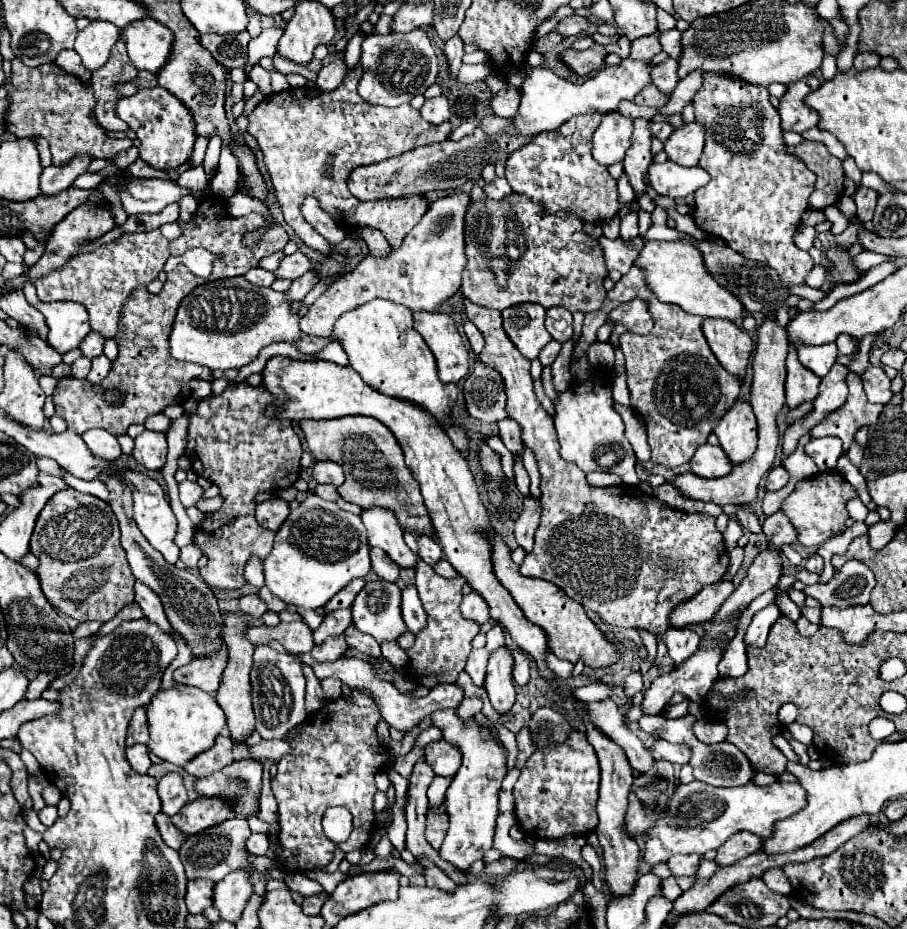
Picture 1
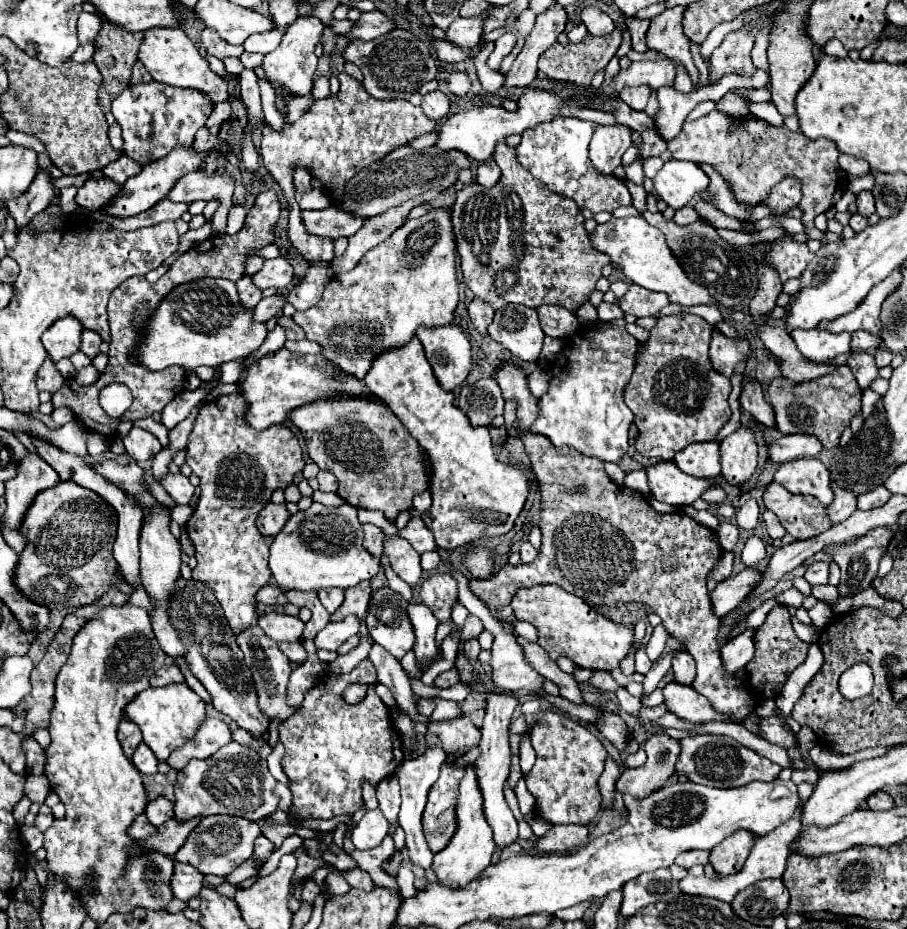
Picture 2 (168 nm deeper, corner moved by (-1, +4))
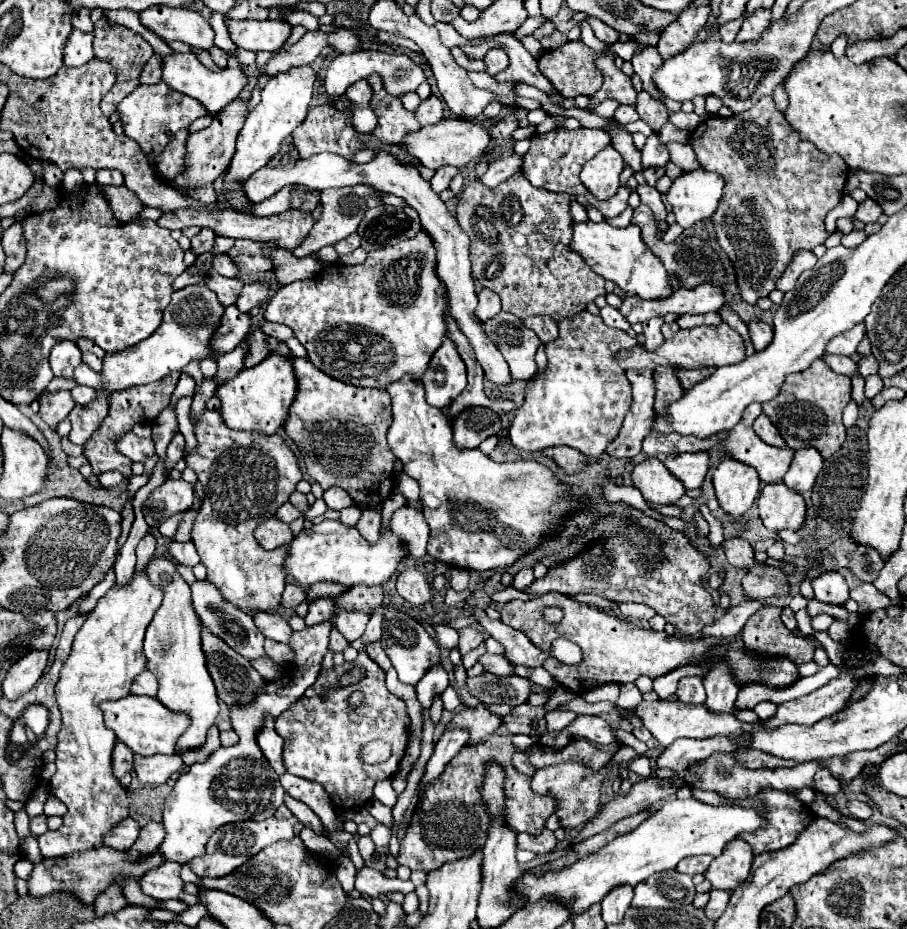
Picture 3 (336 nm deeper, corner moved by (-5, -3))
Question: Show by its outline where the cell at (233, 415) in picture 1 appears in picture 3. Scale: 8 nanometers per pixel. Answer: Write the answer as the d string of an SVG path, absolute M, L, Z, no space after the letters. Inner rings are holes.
M206 410L194 432L198 438L198 450L194 454L186 454L184 460L186 466L196 472L198 480L204 486L204 502L192 526L192 542L200 554L202 564L208 568L206 580L220 590L226 602L234 604L248 616L254 616L256 612L276 612L280 608L280 596L286 586L282 568L286 546L264 550L254 538L254 528L258 526L258 520L268 520L270 516L274 516L276 510L284 502L288 502L290 494L296 490L296 484L302 480L298 458L280 436L262 436L256 432L232 430L224 424L220 412Z

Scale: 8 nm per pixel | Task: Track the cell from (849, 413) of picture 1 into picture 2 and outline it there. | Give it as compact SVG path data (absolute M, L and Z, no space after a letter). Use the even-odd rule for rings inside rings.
M838 365L832 373L802 383L778 375L770 381L768 387L768 399L776 413L776 429L782 435L814 435L824 445L824 449L832 449L838 445L842 431L850 425L850 417L860 409L860 397L862 391L848 365Z

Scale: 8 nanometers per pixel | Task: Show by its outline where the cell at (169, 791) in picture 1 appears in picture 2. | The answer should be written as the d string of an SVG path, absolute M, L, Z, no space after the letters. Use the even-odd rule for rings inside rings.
M158 797L156 801L148 803L144 813L146 813L150 825L160 827L164 821L172 819L172 817L174 817L174 809L172 809L172 805L174 805L174 803L172 803L172 801L166 801L164 797Z

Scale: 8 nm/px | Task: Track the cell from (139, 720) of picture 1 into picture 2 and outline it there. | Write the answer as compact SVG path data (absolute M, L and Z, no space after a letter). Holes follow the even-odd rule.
M122 719L120 725L118 725L118 741L120 741L124 753L126 753L128 757L132 757L134 749L142 743L142 735L140 735L138 725L134 725L132 721L124 721L124 719Z

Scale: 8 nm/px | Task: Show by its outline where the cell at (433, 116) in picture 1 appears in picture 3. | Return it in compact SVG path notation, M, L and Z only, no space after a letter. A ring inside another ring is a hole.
M430 96L428 100L422 100L422 104L420 104L418 110L414 112L414 116L418 118L418 122L420 122L422 126L438 124L438 122L444 118L444 104L442 104L440 98Z

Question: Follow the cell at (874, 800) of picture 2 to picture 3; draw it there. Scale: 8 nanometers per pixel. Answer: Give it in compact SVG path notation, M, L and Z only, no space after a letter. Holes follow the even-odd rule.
M850 800L848 802L848 810L850 810L850 814L854 818L860 818L860 820L868 820L872 816L872 812L874 812L874 808L870 804L860 802L860 800Z

